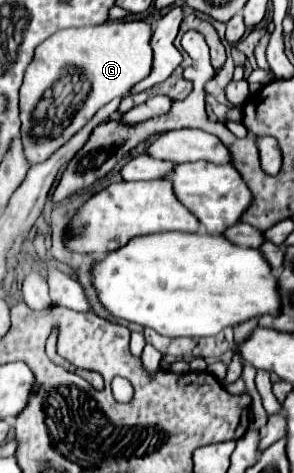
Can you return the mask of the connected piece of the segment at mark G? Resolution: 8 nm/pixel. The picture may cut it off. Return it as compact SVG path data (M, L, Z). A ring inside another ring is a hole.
M108 21L102 25L88 27L72 27L62 29L56 35L50 35L38 49L32 63L26 69L24 83L20 87L20 119L22 119L22 145L24 157L30 165L38 165L46 161L56 149L60 149L72 135L76 135L94 113L110 103L114 97L122 97L130 91L132 85L148 77L152 69L152 47L150 47L152 25L144 21ZM64 67L76 67L88 81L92 81L92 89L84 99L84 105L74 113L74 123L70 123L60 137L56 139L32 139L32 111L46 89L50 89L64 73Z

